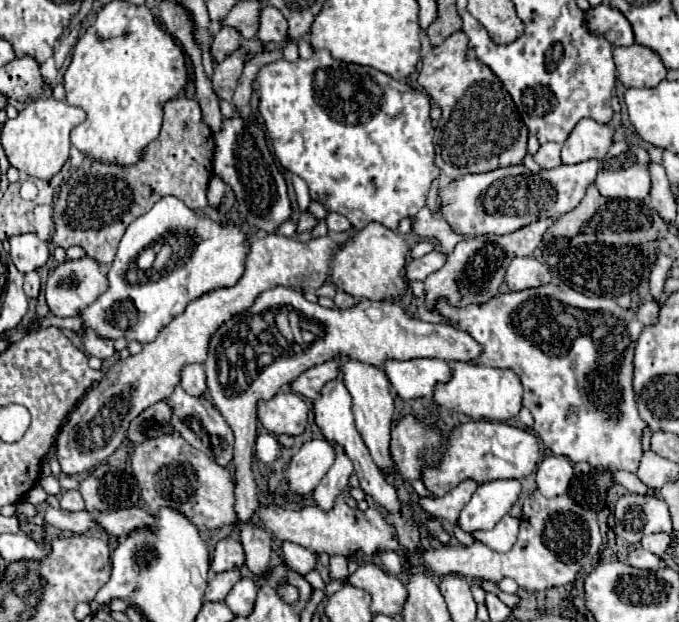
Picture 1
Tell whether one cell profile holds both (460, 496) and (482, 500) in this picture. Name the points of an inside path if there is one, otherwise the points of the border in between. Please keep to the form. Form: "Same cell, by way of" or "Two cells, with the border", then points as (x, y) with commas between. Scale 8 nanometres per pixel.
Two cells, with the border (457, 523), (460, 512), (470, 502), (479, 485)

